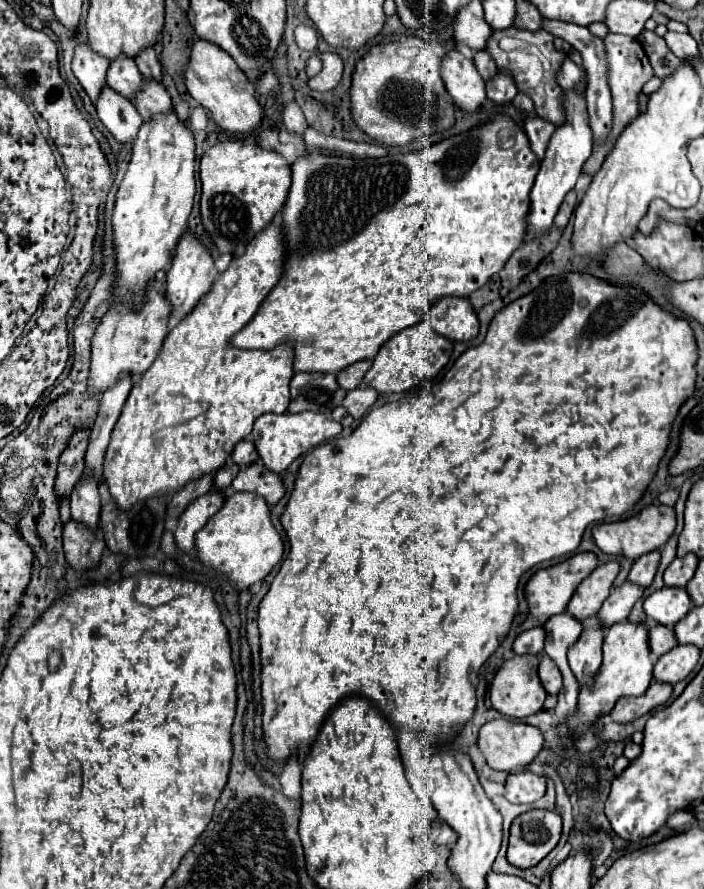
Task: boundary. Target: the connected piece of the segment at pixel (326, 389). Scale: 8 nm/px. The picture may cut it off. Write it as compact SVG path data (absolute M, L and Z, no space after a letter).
M295 374L291 380L291 404L289 412L321 412L331 416L331 412L341 406L345 390L339 388L333 374Z

